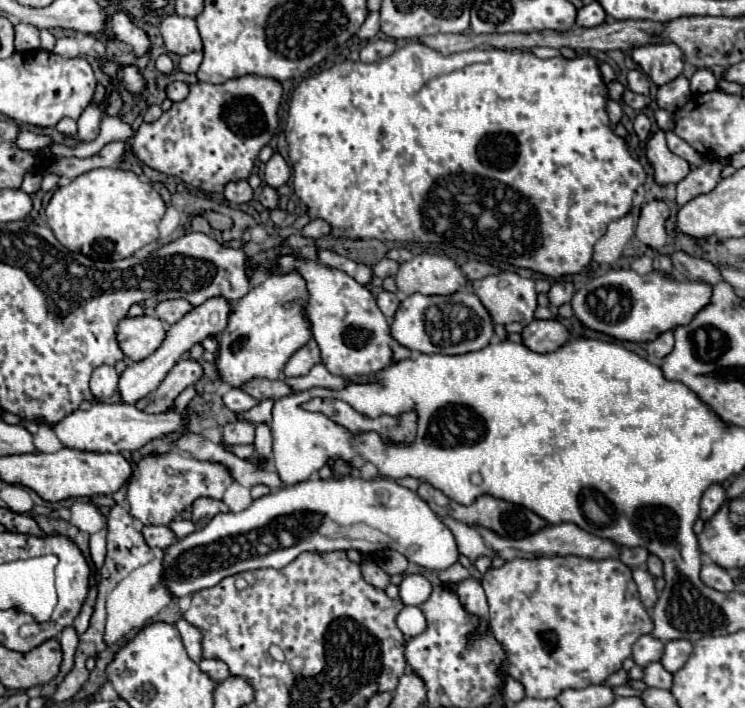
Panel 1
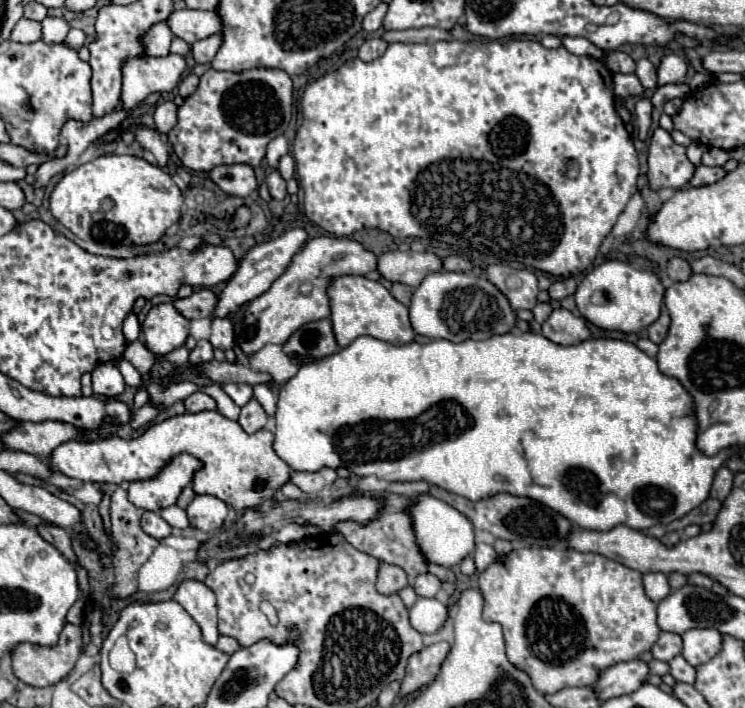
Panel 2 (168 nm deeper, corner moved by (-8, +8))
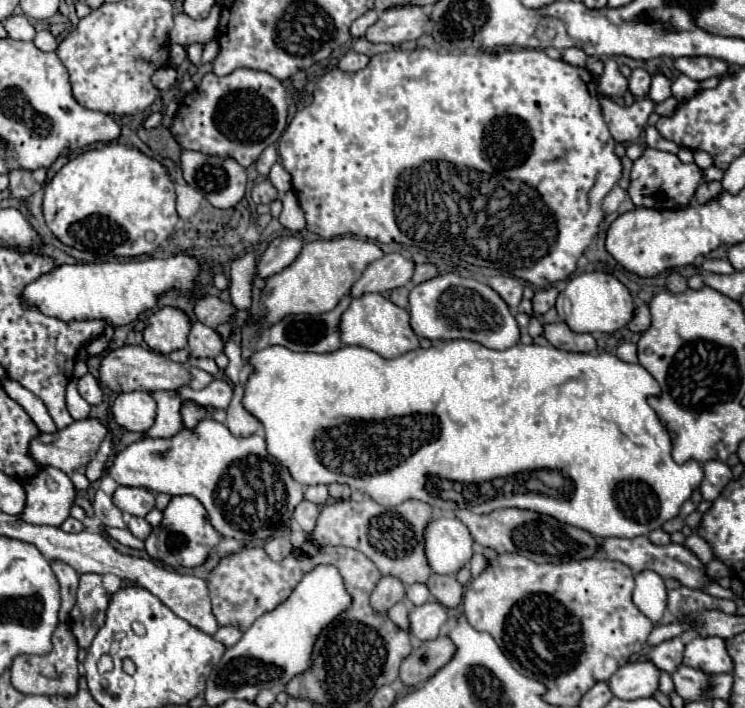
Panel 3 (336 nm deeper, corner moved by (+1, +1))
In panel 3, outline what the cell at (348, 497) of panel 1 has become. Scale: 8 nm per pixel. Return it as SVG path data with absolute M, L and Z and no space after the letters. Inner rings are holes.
M457 517L431 519L425 527L425 555L435 573L457 573L473 555L473 537Z

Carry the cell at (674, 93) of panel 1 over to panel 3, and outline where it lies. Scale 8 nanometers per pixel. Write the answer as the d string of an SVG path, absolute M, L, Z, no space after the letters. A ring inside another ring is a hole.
M610 97L601 98L602 114L613 135L619 143L635 141L647 125L649 115L653 113L655 103L649 97L635 101L631 107L617 107L617 103Z

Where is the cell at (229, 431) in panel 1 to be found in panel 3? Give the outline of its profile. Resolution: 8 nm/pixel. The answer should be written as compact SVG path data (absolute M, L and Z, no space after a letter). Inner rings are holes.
M237 383L235 393L233 393L233 401L231 401L229 409L227 409L227 427L235 437L249 437L261 425L259 419L245 409L243 395L245 395L245 387Z

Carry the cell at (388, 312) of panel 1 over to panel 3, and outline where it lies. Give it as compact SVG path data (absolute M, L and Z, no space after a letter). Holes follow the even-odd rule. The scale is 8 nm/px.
M401 287L401 289L393 289L389 299L397 305L397 307L403 307L407 309L407 295L409 295L409 287Z

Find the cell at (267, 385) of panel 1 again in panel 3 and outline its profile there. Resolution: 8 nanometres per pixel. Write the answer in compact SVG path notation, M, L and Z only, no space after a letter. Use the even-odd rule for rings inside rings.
M125 345L121 349L107 351L105 357L101 359L101 385L117 391L117 393L127 393L127 391L159 391L159 389L179 389L183 385L189 385L193 379L191 371L183 363L175 363L169 357L155 353L145 347L133 347Z

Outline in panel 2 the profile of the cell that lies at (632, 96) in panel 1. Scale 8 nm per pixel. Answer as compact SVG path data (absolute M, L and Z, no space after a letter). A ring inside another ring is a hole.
M614 74L614 94L620 98L628 98L628 96L640 96L644 92L640 80L636 74Z

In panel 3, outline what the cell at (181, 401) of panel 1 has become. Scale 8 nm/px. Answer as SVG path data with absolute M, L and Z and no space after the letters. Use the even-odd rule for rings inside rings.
M81 419L75 421L73 425L59 429L55 433L39 433L31 443L29 443L29 457L37 463L37 465L51 465L57 467L65 473L71 473L79 467L85 467L93 455L99 451L101 441L107 437L109 429L101 423L101 419Z

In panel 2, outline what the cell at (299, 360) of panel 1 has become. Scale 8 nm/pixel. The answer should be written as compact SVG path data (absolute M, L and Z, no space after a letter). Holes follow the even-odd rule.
M322 318L318 322L308 322L306 326L298 328L282 346L282 350L288 354L288 358L298 364L296 354L308 354L314 358L330 356L340 350L334 330L332 330L332 320Z

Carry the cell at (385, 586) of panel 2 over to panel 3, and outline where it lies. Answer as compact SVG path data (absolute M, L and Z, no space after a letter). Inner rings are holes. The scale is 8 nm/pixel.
M391 575L381 577L371 593L371 605L379 613L385 613L387 609L391 609L395 603L403 599L405 599L405 585Z

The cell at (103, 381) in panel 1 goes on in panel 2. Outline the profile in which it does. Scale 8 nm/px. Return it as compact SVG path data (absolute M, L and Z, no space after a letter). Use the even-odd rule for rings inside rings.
M98 364L92 370L92 390L96 396L118 398L124 392L124 378L116 366Z

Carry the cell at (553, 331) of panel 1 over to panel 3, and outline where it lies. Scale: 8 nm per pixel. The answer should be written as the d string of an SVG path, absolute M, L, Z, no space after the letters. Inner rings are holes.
M545 323L543 325L543 337L557 349L563 351L579 351L589 353L595 351L595 339L587 333L575 333L567 323Z

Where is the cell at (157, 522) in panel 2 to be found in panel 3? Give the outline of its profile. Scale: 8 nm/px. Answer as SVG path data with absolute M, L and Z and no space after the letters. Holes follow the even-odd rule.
M131 517L131 521L127 523L127 527L129 527L129 531L131 531L135 537L139 537L139 539L147 539L149 533L151 533L151 529L153 529L143 517Z

